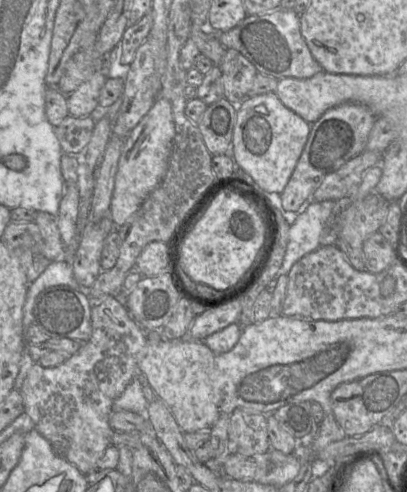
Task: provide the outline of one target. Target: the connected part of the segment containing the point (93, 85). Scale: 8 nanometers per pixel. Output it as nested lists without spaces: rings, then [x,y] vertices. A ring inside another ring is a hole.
[[[97,72],[70,95],[66,95],[69,115],[84,117],[90,116],[94,111],[100,111],[98,98],[107,79],[103,72]]]

